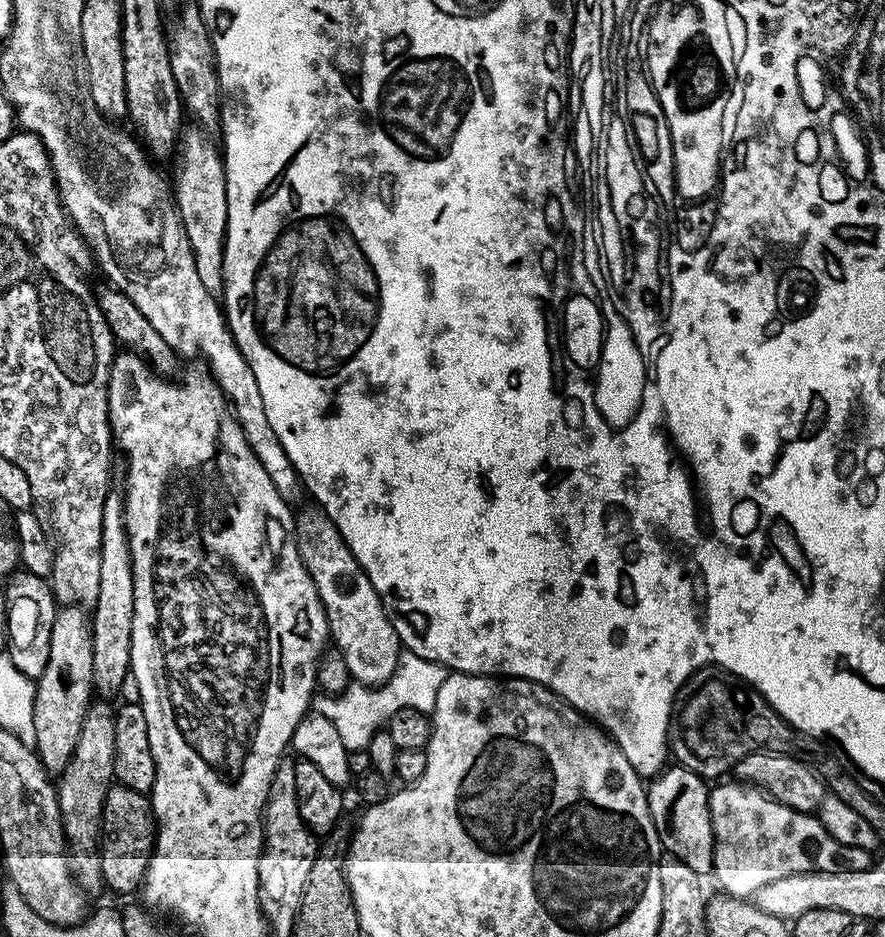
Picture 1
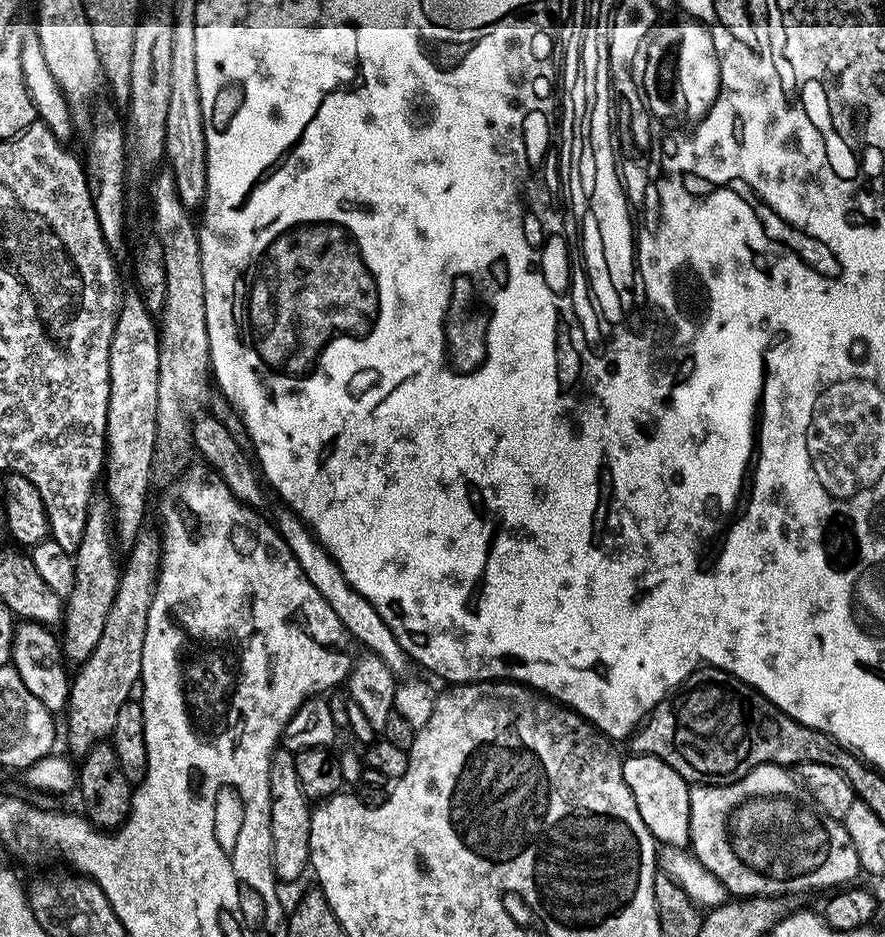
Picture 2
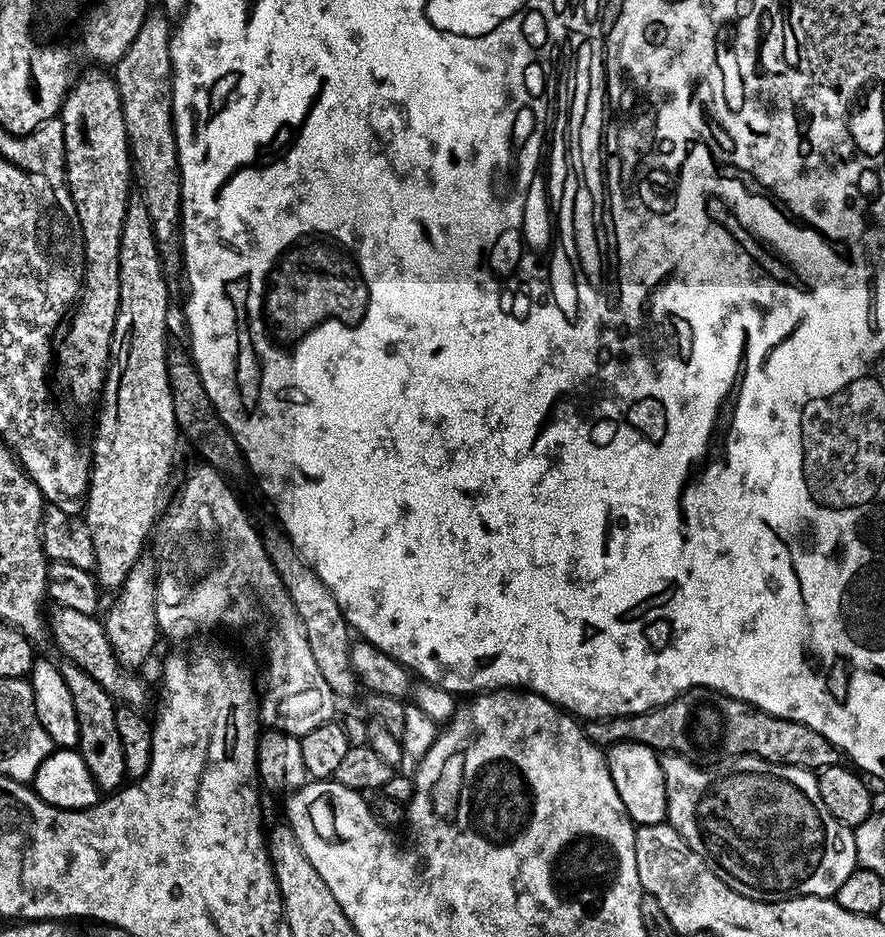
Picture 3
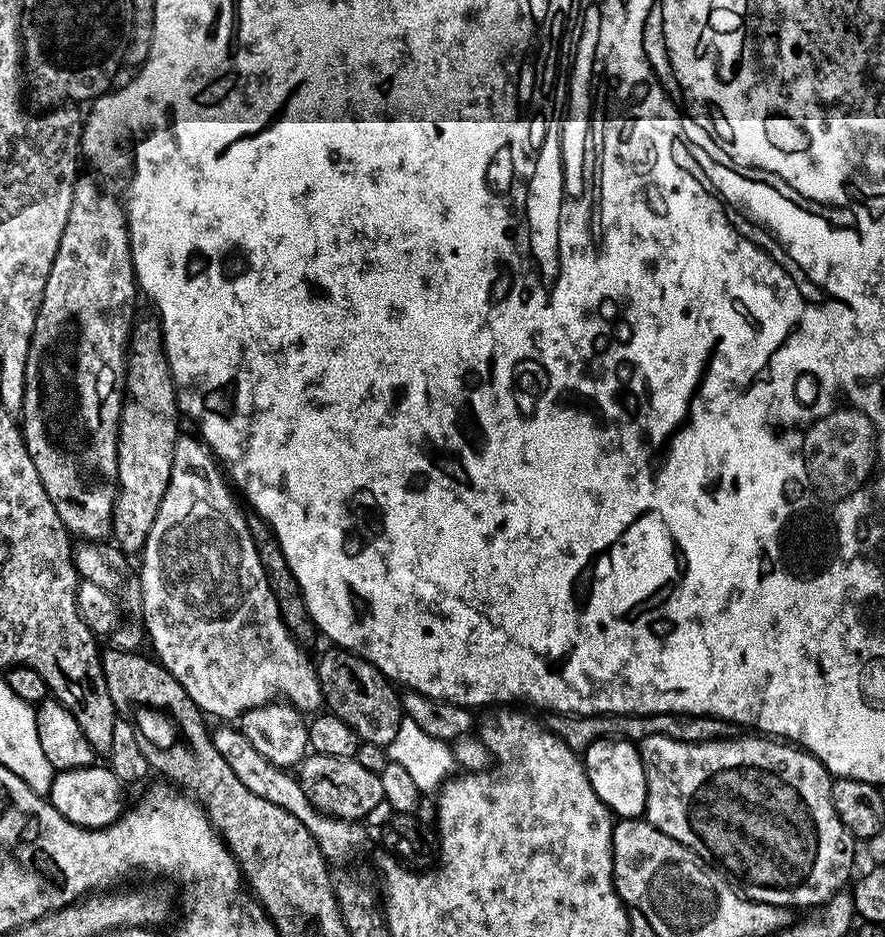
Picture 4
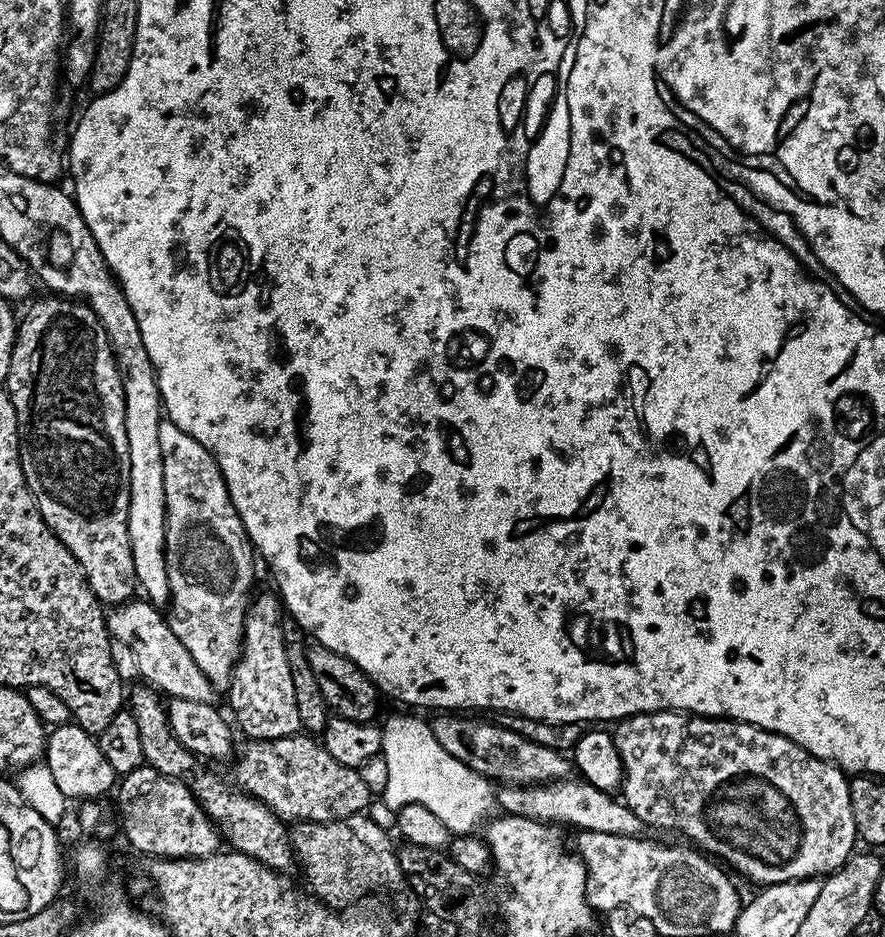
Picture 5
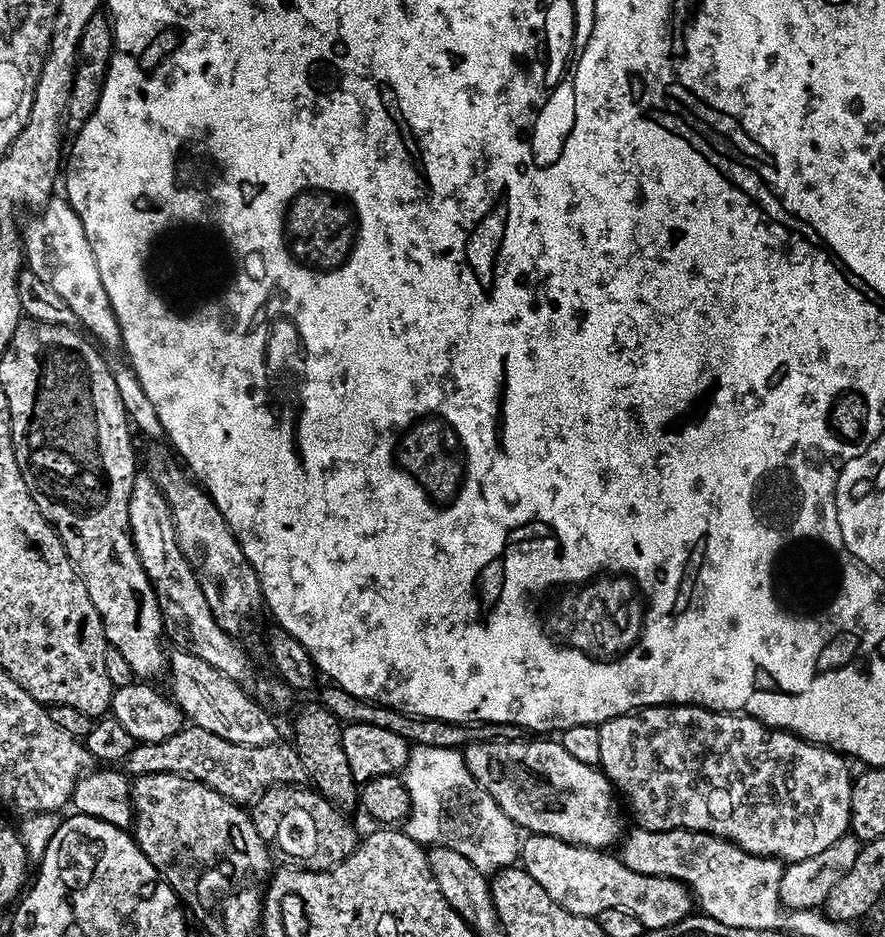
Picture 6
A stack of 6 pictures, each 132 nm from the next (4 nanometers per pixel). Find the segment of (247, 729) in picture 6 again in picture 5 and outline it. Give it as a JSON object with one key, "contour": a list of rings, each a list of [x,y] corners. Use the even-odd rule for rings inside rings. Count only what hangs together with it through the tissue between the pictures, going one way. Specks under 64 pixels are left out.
{"contour":[[[133,598],[126,604],[115,605],[107,613],[106,627],[111,639],[123,642],[134,650],[141,677],[165,697],[207,704],[217,699],[217,689],[213,688],[206,674],[198,670],[198,662],[194,662],[194,658],[190,658],[190,650],[178,642],[165,613],[157,605],[149,604],[144,598]]]}

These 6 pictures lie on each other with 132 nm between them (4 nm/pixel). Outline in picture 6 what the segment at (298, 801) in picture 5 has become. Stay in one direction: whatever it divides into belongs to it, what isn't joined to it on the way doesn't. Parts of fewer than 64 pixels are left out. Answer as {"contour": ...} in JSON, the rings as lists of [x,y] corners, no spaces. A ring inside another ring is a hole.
{"contour":[[[185,726],[178,734],[162,738],[162,742],[137,743],[126,761],[126,772],[132,778],[146,774],[185,776],[210,786],[210,790],[241,806],[251,805],[266,788],[292,786],[305,779],[304,767],[291,743],[246,746],[226,742],[226,738],[195,726]]]}

